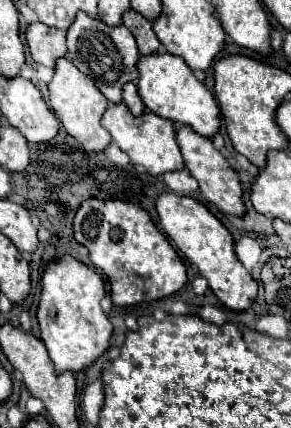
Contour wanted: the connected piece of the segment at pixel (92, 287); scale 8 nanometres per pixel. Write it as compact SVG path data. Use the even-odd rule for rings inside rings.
M62 256L60 260L46 266L46 272L42 276L38 322L42 342L50 352L56 372L86 370L108 350L112 324L100 308L100 300L104 298L104 294L104 278L72 256Z

